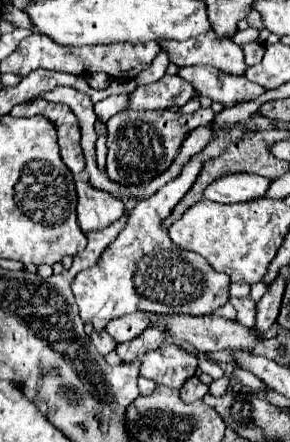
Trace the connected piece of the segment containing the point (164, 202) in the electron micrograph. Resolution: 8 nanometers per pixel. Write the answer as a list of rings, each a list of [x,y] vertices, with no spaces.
[[[245,128],[221,132],[205,146],[203,152],[194,155],[183,166],[179,178],[165,184],[157,194],[137,202],[137,206],[129,214],[125,228],[105,248],[105,254],[101,254],[97,264],[89,270],[79,272],[71,284],[83,322],[91,322],[95,330],[103,330],[109,320],[135,310],[151,314],[203,316],[227,304],[231,284],[229,278],[213,270],[199,254],[181,252],[181,248],[171,242],[167,228],[161,226],[161,222],[192,187],[203,164],[221,155],[231,142],[243,138],[245,132]]]

